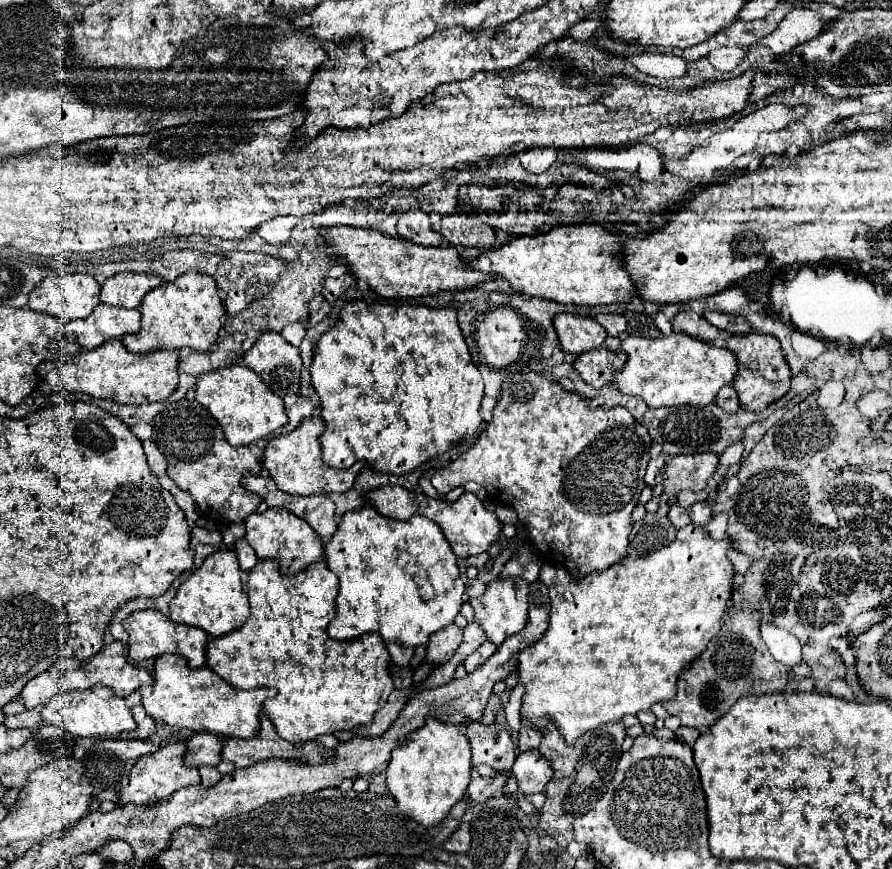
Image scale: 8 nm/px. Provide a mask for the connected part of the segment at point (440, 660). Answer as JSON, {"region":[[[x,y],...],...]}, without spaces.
{"region":[[[455,624],[435,632],[429,638],[429,642],[427,642],[427,656],[425,656],[425,660],[429,664],[435,664],[435,666],[449,662],[453,652],[461,644],[461,636],[463,636],[463,630],[459,630]]]}

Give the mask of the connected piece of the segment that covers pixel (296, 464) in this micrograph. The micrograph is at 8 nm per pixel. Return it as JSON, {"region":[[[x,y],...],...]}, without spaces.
{"region":[[[307,418],[293,432],[281,434],[281,436],[273,438],[265,446],[263,468],[275,480],[279,490],[283,490],[287,494],[313,496],[313,494],[321,494],[321,492],[325,492],[325,494],[329,494],[329,492],[347,492],[353,486],[357,474],[363,468],[363,462],[357,462],[357,464],[353,464],[351,468],[345,468],[345,470],[327,466],[321,460],[321,450],[319,450],[319,434],[323,430],[325,430],[325,422],[323,420]]]}

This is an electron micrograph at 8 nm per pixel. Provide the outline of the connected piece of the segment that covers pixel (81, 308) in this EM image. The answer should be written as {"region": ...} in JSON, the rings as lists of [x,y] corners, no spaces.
{"region":[[[61,274],[45,278],[29,294],[35,312],[53,314],[63,323],[87,318],[99,304],[99,282],[91,274]]]}

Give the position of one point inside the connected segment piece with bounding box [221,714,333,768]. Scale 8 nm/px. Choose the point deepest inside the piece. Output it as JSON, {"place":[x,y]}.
{"place":[268,744]}

